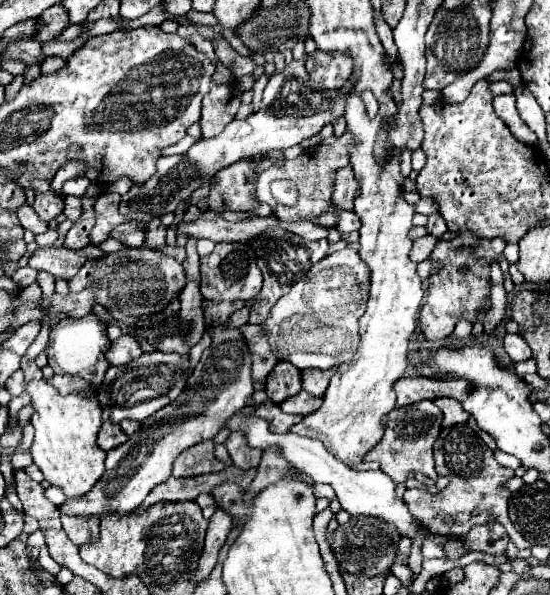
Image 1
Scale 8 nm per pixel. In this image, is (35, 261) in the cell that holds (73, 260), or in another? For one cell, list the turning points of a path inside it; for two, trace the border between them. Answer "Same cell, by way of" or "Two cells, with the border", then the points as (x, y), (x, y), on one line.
Same cell, by way of (54, 254)

